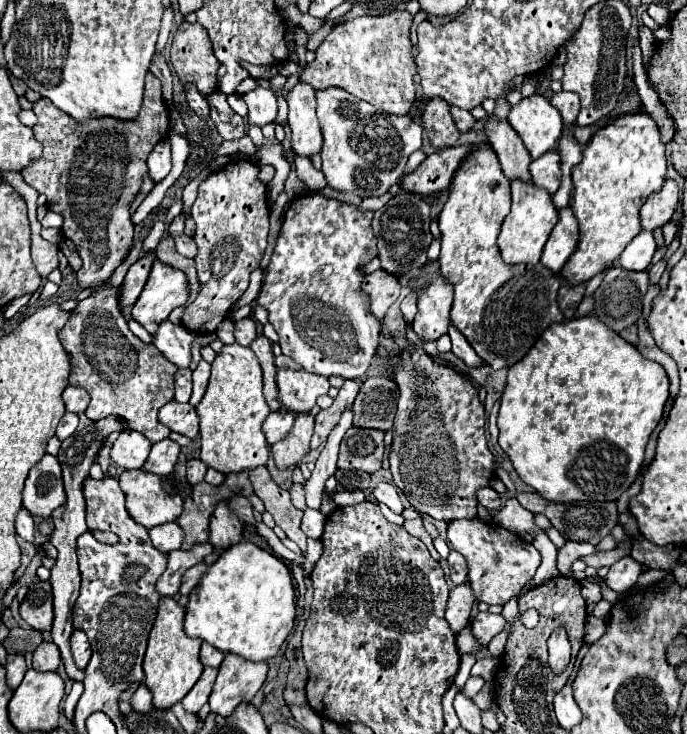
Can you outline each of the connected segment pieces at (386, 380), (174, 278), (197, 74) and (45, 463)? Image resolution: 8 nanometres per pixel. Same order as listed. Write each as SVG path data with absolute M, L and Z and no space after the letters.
M389 376L367 378L353 404L353 426L391 430L397 398L397 384Z
M155 260L149 280L137 298L131 316L143 324L149 334L153 334L157 330L157 324L161 324L161 320L165 320L173 308L181 306L187 296L189 292L185 274Z
M181 22L171 44L171 64L181 82L195 82L203 96L217 90L215 76L221 64L215 58L207 32L201 24Z
M45 454L29 472L29 478L23 488L23 508L31 516L49 520L53 510L67 502L61 464L55 456Z

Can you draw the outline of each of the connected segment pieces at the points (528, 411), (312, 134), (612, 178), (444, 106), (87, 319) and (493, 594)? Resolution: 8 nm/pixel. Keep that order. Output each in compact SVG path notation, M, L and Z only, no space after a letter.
M585 316L585 318L577 318L577 320L551 324L543 332L543 336L537 340L537 344L519 362L515 362L509 368L507 386L503 390L501 410L499 410L499 420L497 420L499 446L511 458L513 468L517 470L519 478L549 502L577 502L577 500L579 502L581 500L601 500L603 502L603 500L617 500L635 482L635 478L637 478L637 474L641 470L641 464L643 464L643 458L645 458L647 440L649 440L651 432L655 430L655 426L659 424L659 420L663 416L663 408L665 408L667 398L669 398L669 380L667 380L665 370L657 362L651 362L651 360L643 358L633 344L625 342L615 330L609 330L609 326L599 322L595 316Z
M297 84L289 96L289 128L291 128L291 148L297 156L311 158L321 152L323 134L315 116L315 90L309 84Z
M647 112L625 114L617 118L613 124L599 128L591 136L589 144L585 146L583 160L573 166L573 196L569 206L579 222L579 246L575 256L571 256L565 268L561 270L561 276L565 276L565 280L569 280L571 284L585 282L595 274L605 272L619 258L625 246L641 232L639 210L651 192L661 190L665 174L667 174L667 156L665 144L661 140L661 130Z
M441 98L429 100L423 112L423 130L427 132L427 138L435 150L455 146L459 130L449 114L449 104L445 100Z
M103 288L99 294L107 294L107 298L95 296L81 300L61 330L65 350L73 356L69 384L89 392L91 404L85 414L91 420L117 416L127 422L131 430L145 434L147 440L159 442L171 434L171 430L159 422L157 412L175 396L173 374L177 368L173 368L173 364L153 344L141 342L129 330L119 308L117 288Z
M479 518L453 520L449 522L447 538L453 548L467 560L469 582L479 602L505 604L509 598L521 592L521 588L533 578L541 562L541 554L533 548L533 544L525 542L523 538L501 528L495 522L483 522Z

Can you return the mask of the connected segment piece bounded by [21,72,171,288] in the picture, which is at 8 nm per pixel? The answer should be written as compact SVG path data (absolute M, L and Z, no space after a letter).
M147 72L147 82L145 82L145 96L143 96L143 108L135 120L123 120L119 122L117 118L89 118L85 122L69 120L69 114L61 112L59 108L53 108L51 100L39 98L33 102L33 112L37 116L37 124L33 126L35 138L43 144L43 154L41 160L35 160L27 168L23 168L23 178L29 186L33 186L39 194L47 196L47 208L63 216L63 226L61 234L63 238L69 238L81 260L83 266L77 272L79 288L91 288L103 284L113 270L123 262L127 256L131 244L133 244L133 222L131 222L131 212L129 206L135 200L143 176L147 174L147 156L155 148L157 142L165 140L169 136L169 106L163 100L161 94L161 80Z

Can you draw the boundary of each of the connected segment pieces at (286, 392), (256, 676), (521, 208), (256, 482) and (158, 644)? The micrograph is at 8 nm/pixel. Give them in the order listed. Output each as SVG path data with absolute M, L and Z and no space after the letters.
M277 356L279 402L293 414L309 414L317 398L329 392L329 380L307 372L289 356Z
M225 654L219 676L209 696L211 712L229 716L239 702L251 702L267 678L265 662L249 662L237 654Z
M513 180L511 182L511 196L513 196L511 212L505 216L505 220L501 224L497 246L499 246L501 256L507 264L521 264L521 262L537 264L551 230L555 228L555 224L559 220L557 208L553 206L551 196L543 188L537 188L531 182Z
M259 466L250 471L249 479L253 486L253 491L263 502L265 502L265 508L267 512L275 518L277 526L283 528L283 532L299 544L299 548L305 552L305 540L307 536L301 532L299 524L301 524L301 518L303 518L303 512L297 510L291 500L289 500L289 492L287 490L281 490L271 474L267 472L265 466Z
M169 596L161 598L159 612L149 636L147 654L143 660L145 686L153 692L155 708L161 708L161 710L167 710L173 704L181 702L183 696L193 688L193 684L199 680L203 672L203 664L199 660L199 648L203 642L189 638L183 630L183 622L185 622L185 608L179 606Z

